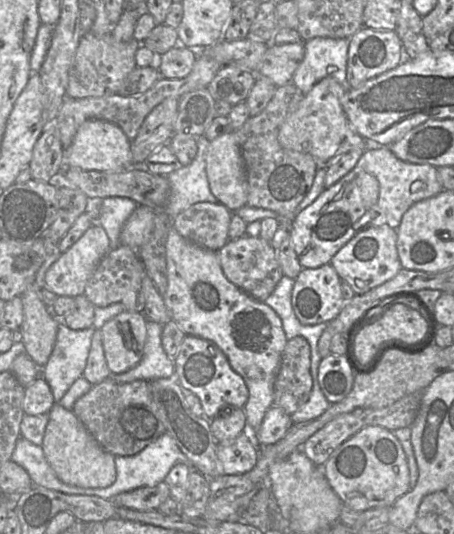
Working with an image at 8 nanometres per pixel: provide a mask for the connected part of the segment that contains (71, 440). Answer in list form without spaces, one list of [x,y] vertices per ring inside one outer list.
[[[55,403],[48,414],[42,449],[57,477],[67,485],[80,488],[107,488],[113,485],[117,478],[115,456],[98,444],[73,410]]]

